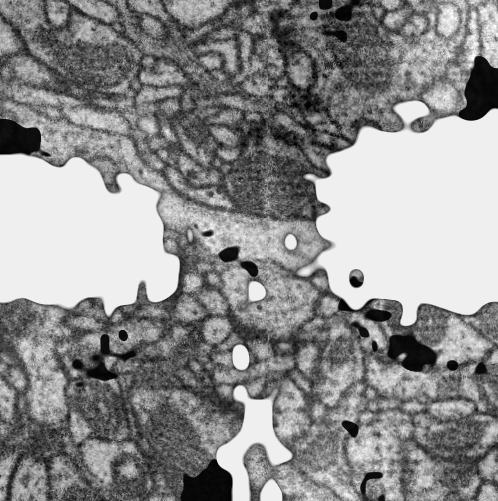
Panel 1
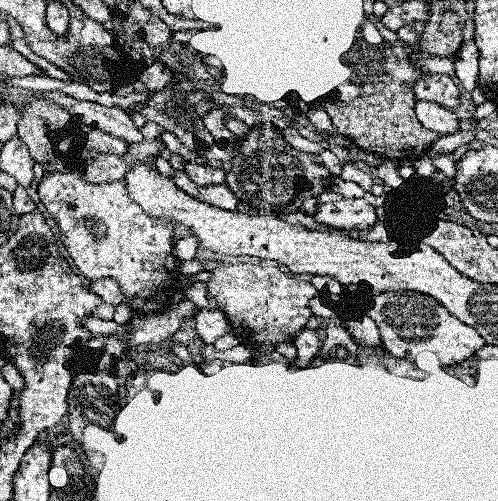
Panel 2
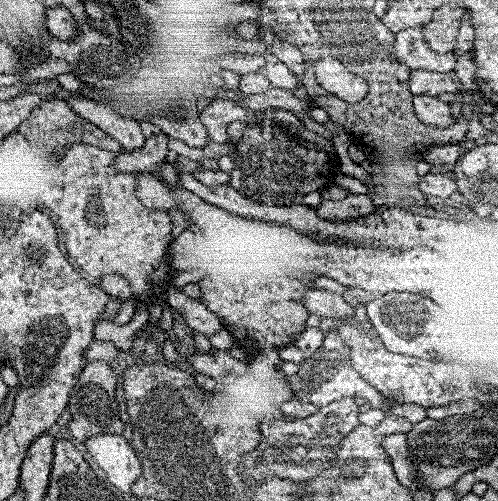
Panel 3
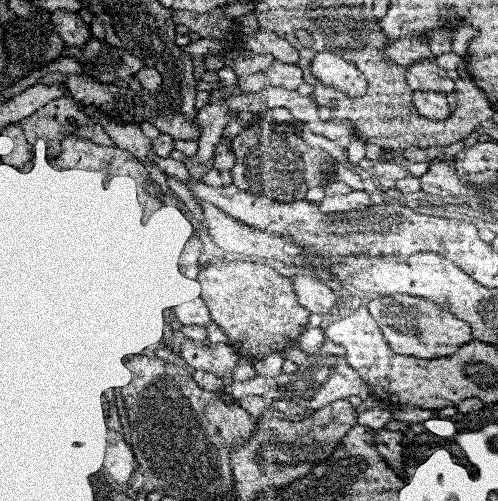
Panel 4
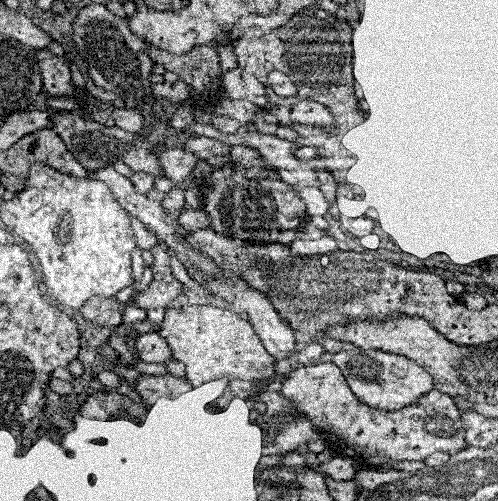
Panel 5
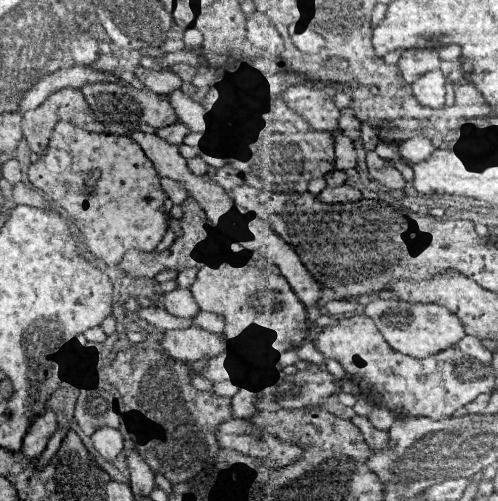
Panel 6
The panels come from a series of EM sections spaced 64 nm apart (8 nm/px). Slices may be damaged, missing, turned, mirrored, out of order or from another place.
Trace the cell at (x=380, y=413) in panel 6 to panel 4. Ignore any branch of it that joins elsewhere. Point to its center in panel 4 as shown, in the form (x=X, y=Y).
(x=376, y=419)

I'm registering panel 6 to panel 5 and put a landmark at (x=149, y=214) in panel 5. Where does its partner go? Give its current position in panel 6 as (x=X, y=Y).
(x=177, y=172)

